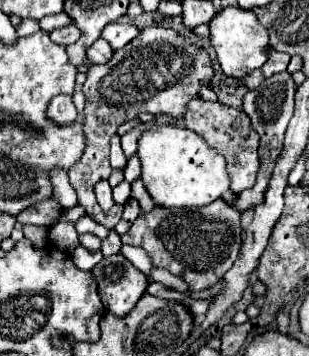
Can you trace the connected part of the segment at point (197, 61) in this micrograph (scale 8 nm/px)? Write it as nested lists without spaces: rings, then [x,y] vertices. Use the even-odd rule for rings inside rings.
[[[148,27],[136,39],[132,39],[126,47],[114,51],[108,63],[90,65],[88,79],[84,83],[84,119],[82,131],[86,139],[86,147],[82,157],[70,167],[70,185],[78,193],[78,203],[86,209],[92,219],[104,223],[106,213],[100,209],[93,188],[101,180],[107,180],[112,172],[108,151],[110,137],[116,129],[142,113],[168,113],[172,117],[180,117],[186,111],[190,99],[198,97],[198,89],[208,85],[212,79],[210,57],[204,49],[186,41],[180,33],[164,27]]]

